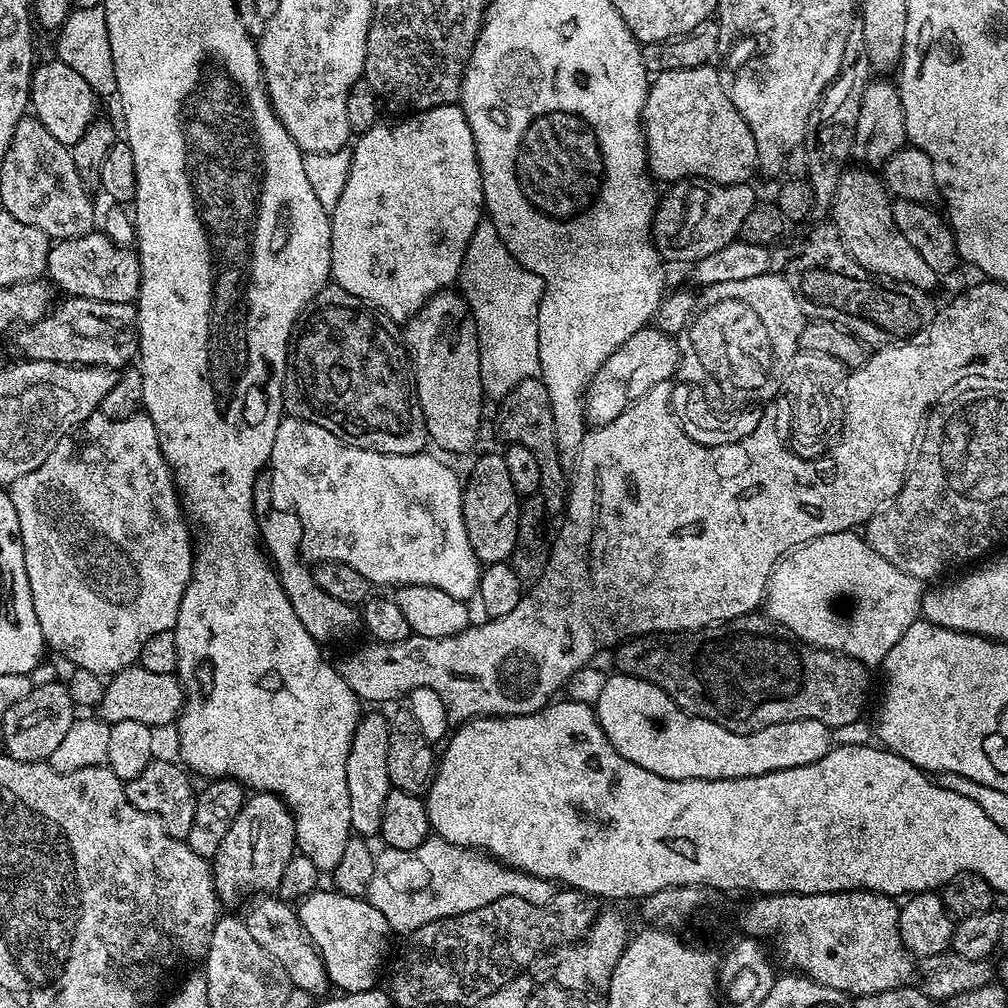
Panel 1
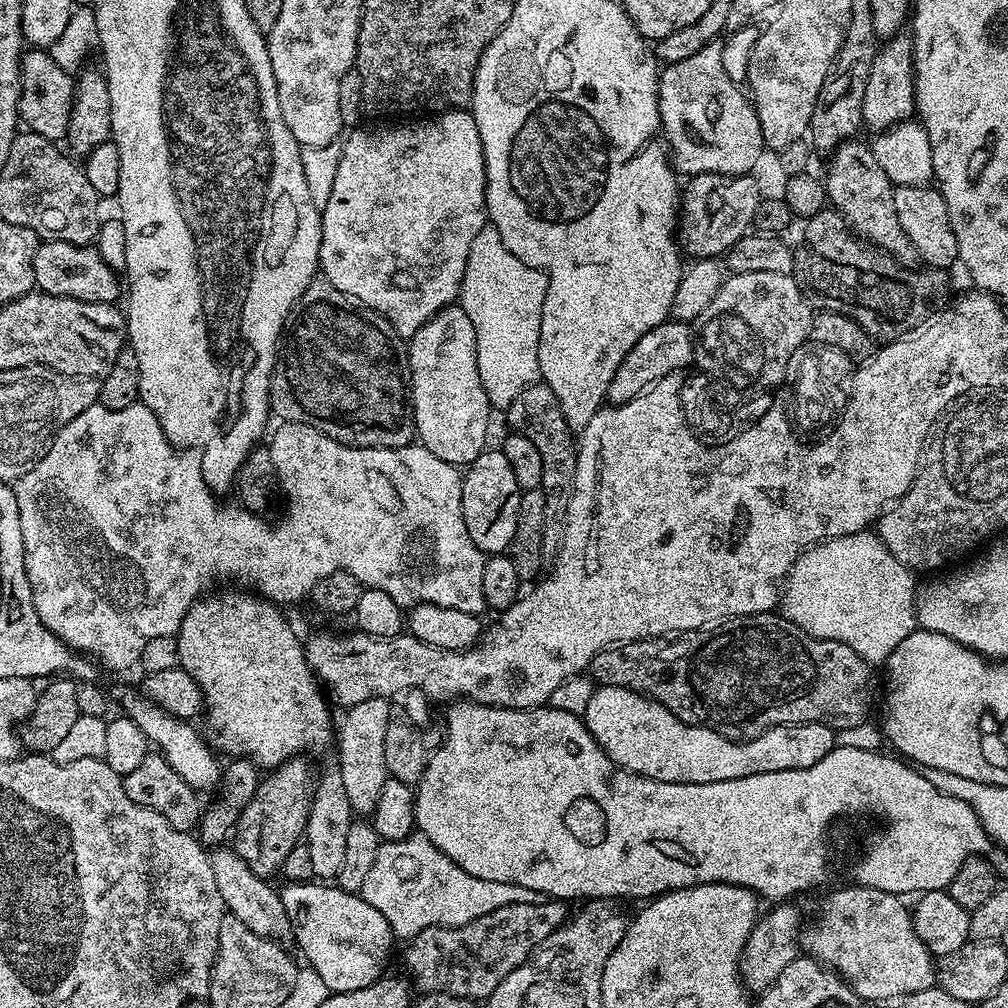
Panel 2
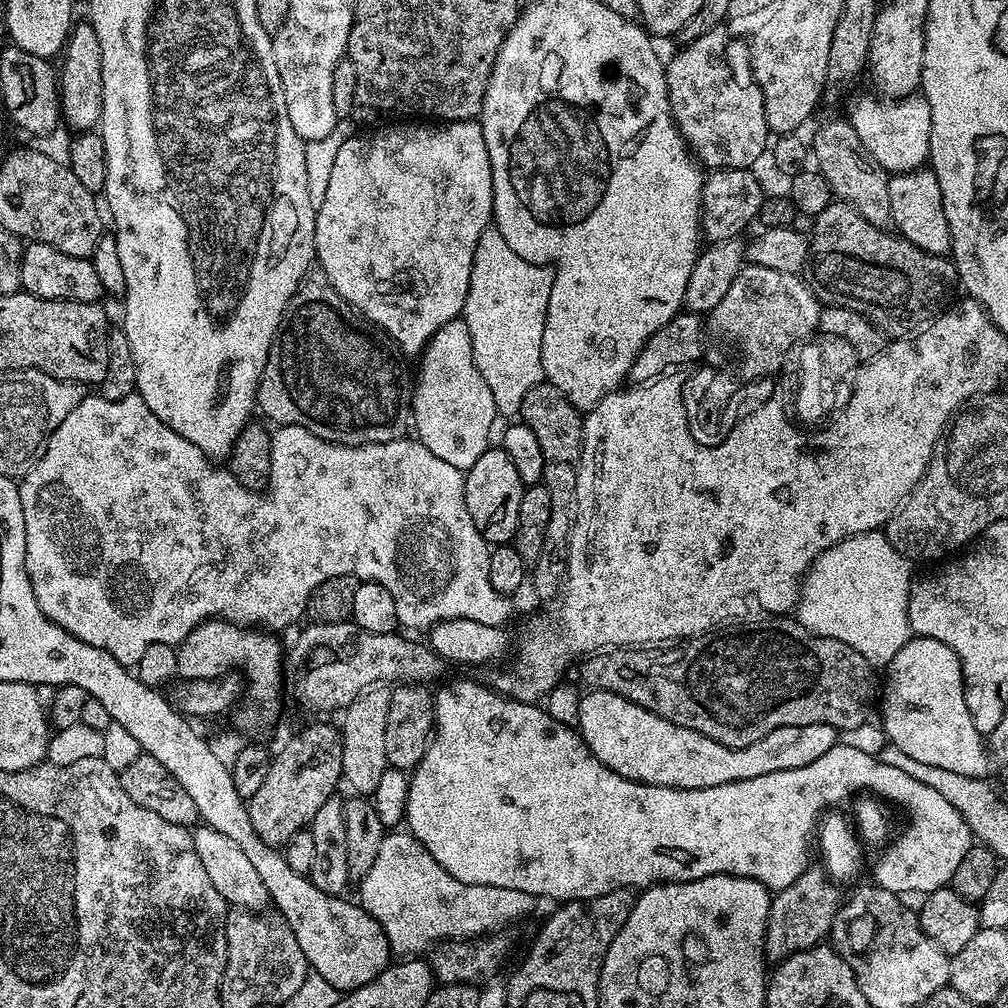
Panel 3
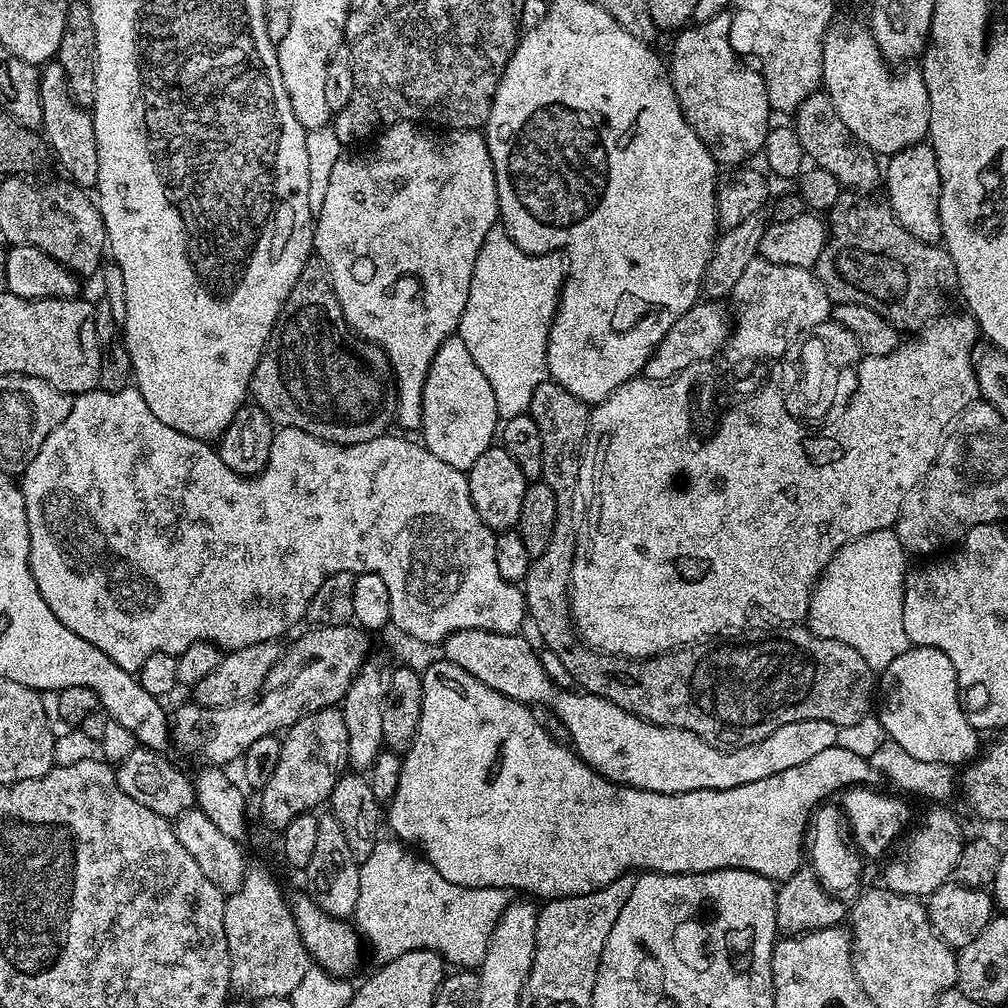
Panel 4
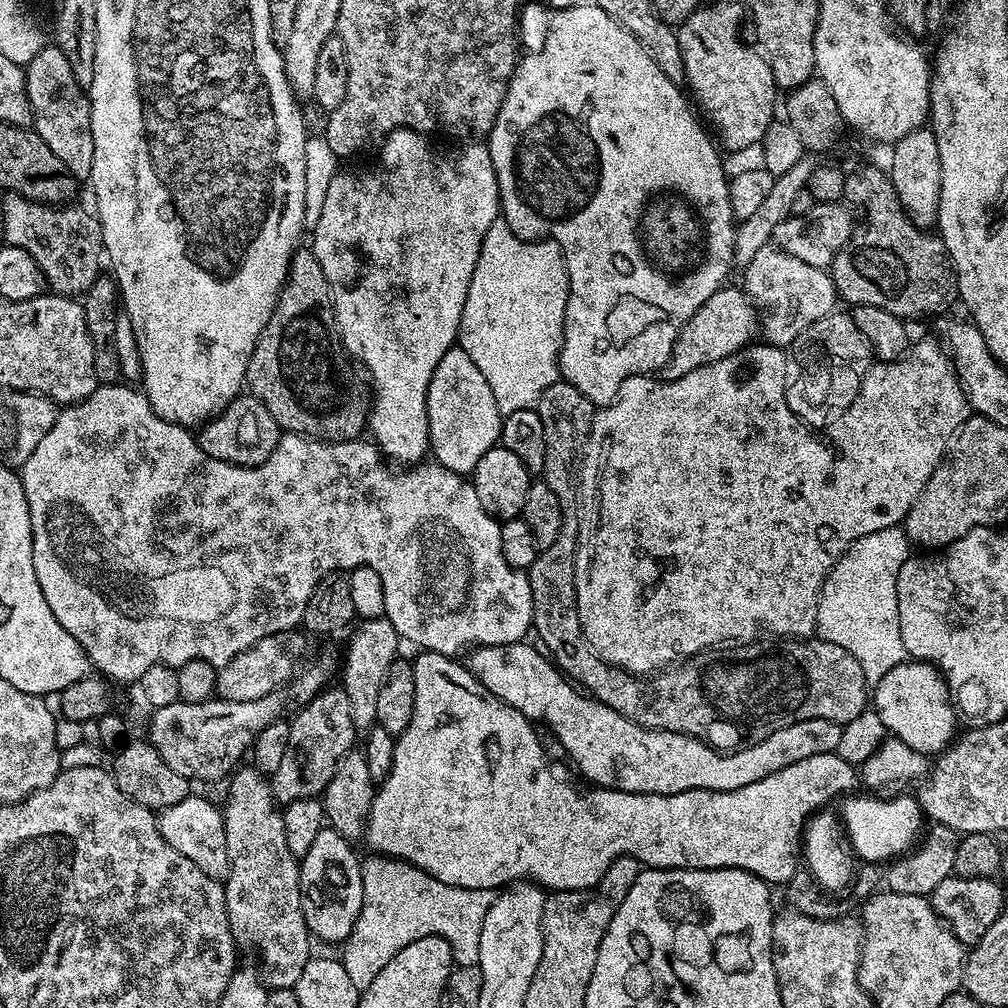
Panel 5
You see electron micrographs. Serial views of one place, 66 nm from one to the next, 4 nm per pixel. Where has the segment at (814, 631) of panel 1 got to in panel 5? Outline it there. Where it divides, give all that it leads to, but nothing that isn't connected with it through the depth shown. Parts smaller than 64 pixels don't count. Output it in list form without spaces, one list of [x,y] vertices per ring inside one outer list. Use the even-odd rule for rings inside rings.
[[[903,527],[874,530],[874,534],[866,534],[858,538],[846,549],[820,587],[815,635],[826,642],[834,642],[834,646],[842,646],[850,650],[850,654],[858,658],[858,666],[862,666],[862,674],[870,678],[890,674],[894,666],[903,664],[906,659],[902,630],[898,622],[898,570],[902,570],[909,555],[910,541]]]

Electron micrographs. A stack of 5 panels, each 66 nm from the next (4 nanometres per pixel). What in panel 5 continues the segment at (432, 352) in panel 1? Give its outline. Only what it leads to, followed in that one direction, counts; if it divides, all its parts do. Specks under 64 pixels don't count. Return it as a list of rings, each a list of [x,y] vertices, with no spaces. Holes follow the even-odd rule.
[[[453,346],[442,354],[442,362],[438,362],[434,378],[430,378],[426,406],[428,447],[435,463],[446,470],[471,474],[482,454],[497,447],[502,417],[498,402],[494,402],[494,390],[490,390],[490,382],[486,382],[482,370],[474,366],[474,361],[464,348]]]

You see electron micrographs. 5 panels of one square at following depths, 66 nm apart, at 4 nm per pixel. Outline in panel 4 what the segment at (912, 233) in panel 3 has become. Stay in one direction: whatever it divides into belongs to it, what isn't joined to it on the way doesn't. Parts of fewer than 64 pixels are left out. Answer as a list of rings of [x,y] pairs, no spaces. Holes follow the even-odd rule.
[[[931,143],[911,144],[909,148],[887,157],[886,167],[882,172],[882,188],[883,191],[888,191],[886,203],[892,209],[894,218],[900,223],[902,230],[914,234],[918,242],[940,244],[943,241],[938,158],[934,154]]]

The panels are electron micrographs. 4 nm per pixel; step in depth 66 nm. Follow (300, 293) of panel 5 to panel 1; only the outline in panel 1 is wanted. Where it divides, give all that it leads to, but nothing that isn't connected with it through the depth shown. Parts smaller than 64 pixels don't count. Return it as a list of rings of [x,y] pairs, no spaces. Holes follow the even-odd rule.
[[[334,282],[328,283],[322,291],[304,308],[300,317],[296,319],[294,335],[290,341],[288,350],[288,364],[284,368],[282,377],[282,408],[285,413],[299,420],[314,422],[330,434],[334,434],[342,442],[353,444],[356,448],[374,450],[378,454],[414,454],[425,451],[429,447],[430,437],[428,427],[424,424],[424,415],[420,409],[419,402],[414,395],[414,369],[410,363],[410,353],[401,337],[392,328],[393,325],[381,313],[371,309],[360,297],[342,290]]]

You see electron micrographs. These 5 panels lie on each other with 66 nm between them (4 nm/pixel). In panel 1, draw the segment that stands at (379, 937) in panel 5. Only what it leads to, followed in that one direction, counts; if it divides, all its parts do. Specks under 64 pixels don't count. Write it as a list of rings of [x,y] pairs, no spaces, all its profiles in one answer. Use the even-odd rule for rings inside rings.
[[[429,838],[414,850],[394,850],[390,847],[383,849],[384,853],[375,857],[376,869],[370,880],[366,899],[382,913],[382,918],[390,925],[393,933],[407,934],[426,926],[435,920],[447,916],[457,916],[470,910],[478,910],[478,906],[486,906],[503,896],[526,898],[526,902],[545,904],[554,898],[558,888],[553,881],[543,880],[531,872],[521,872],[518,868],[510,868],[499,860],[471,848],[460,848],[439,838]]]

